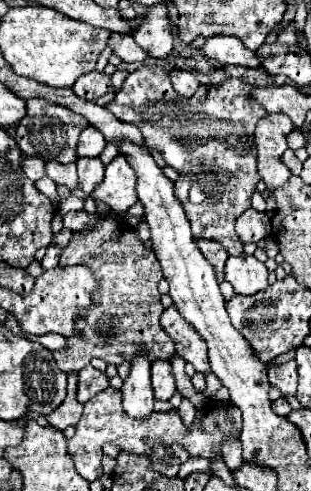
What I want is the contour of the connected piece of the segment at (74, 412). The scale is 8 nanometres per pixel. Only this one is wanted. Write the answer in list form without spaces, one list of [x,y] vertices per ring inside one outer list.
[[[73,372],[69,376],[69,390],[67,390],[67,398],[65,402],[57,408],[57,412],[53,412],[47,420],[49,424],[59,430],[65,430],[67,426],[75,426],[81,418],[81,412],[83,412],[83,406],[77,404],[77,398],[75,398],[75,382],[77,382],[77,372]]]

